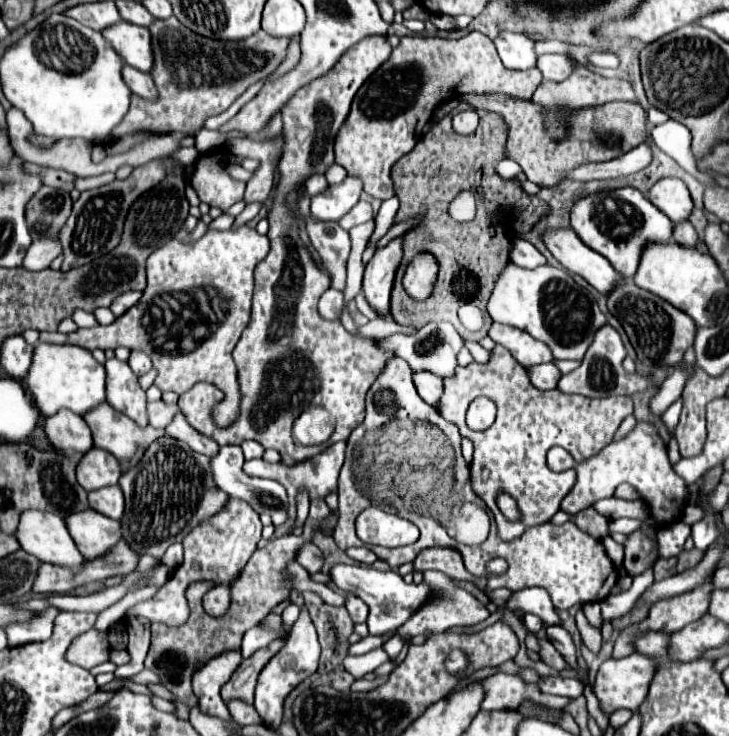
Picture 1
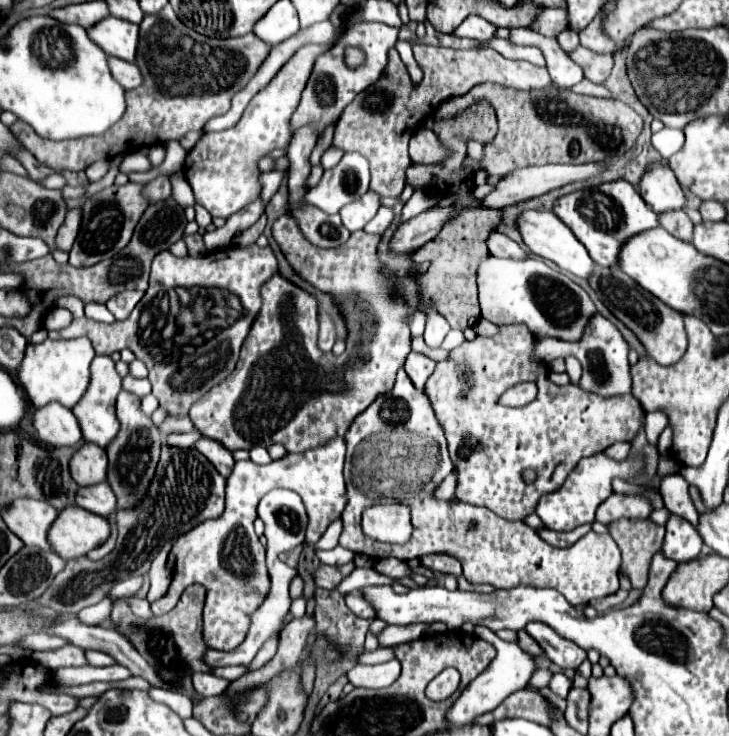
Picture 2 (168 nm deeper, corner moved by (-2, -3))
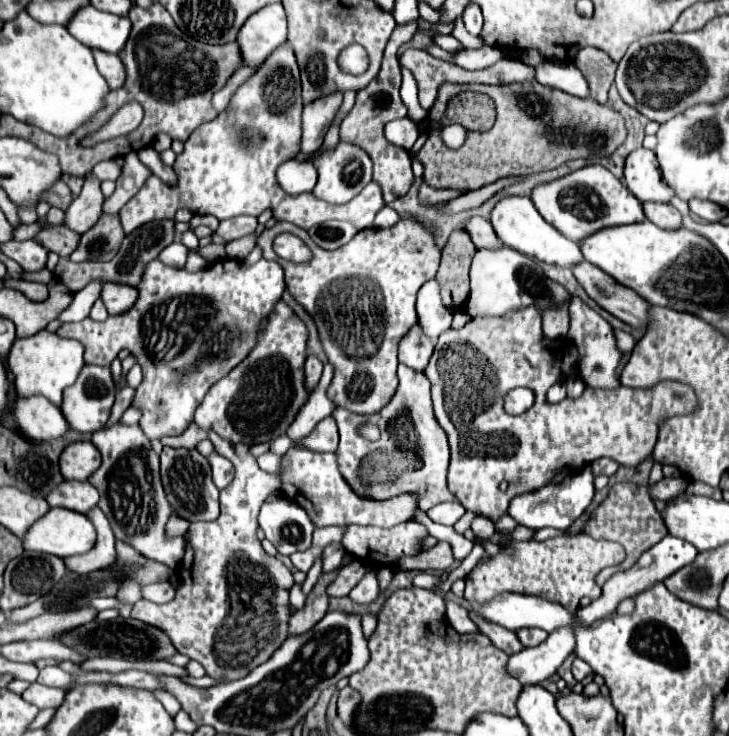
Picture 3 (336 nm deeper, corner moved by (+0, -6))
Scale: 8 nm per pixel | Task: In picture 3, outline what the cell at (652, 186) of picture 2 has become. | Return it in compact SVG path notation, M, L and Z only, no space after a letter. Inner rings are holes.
M634 150L624 164L624 180L628 190L640 202L670 202L674 190L662 180L662 172L652 150Z

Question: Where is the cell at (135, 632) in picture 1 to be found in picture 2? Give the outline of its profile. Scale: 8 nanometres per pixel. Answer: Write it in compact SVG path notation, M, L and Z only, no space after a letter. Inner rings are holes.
M130 597L130 599L128 599L128 605L130 605L132 613L138 615L138 617L152 617L148 599L136 599L136 597Z

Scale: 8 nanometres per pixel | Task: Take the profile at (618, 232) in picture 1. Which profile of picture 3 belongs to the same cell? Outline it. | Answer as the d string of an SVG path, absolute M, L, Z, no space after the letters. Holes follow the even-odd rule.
M588 164L586 168L576 170L560 180L534 188L532 202L546 222L554 224L558 232L578 244L598 230L646 220L638 198L634 198L634 194L626 188L622 180L618 180L610 170L600 164Z

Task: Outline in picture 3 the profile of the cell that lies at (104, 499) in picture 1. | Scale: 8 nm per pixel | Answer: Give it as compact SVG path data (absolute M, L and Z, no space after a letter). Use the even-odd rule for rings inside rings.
M66 480L56 488L56 492L50 492L50 496L46 500L50 506L60 506L60 508L68 508L68 510L86 514L86 512L90 512L90 508L98 506L100 494L90 482Z

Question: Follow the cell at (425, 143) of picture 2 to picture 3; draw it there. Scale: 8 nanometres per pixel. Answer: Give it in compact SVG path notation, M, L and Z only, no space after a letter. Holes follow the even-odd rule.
M444 84L428 112L430 120L440 120L446 104L460 92L484 92L496 104L496 124L486 132L468 132L462 148L450 150L440 140L438 128L430 128L430 136L416 160L424 166L424 180L434 188L478 190L504 176L528 176L534 172L552 170L574 158L604 158L610 156L626 140L626 124L618 110L598 104L592 98L574 98L562 90L530 84Z

